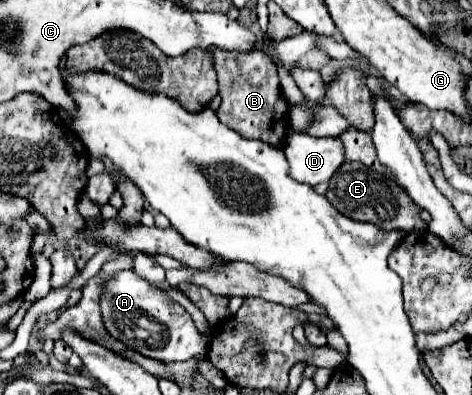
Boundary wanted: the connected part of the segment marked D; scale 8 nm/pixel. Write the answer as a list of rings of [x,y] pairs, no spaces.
[[[291,134],[285,142],[289,176],[317,186],[327,182],[343,164],[343,144],[335,138],[315,138],[309,134]]]

